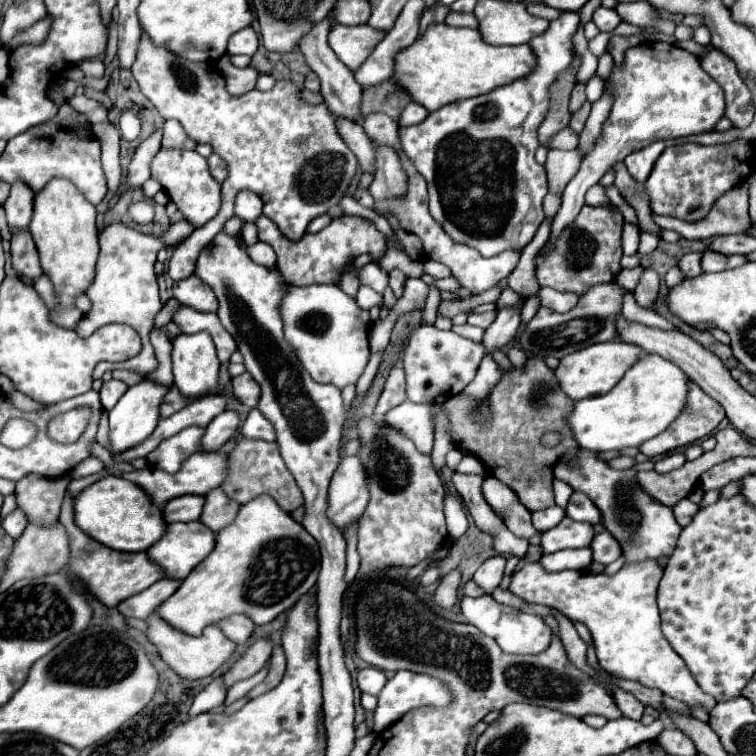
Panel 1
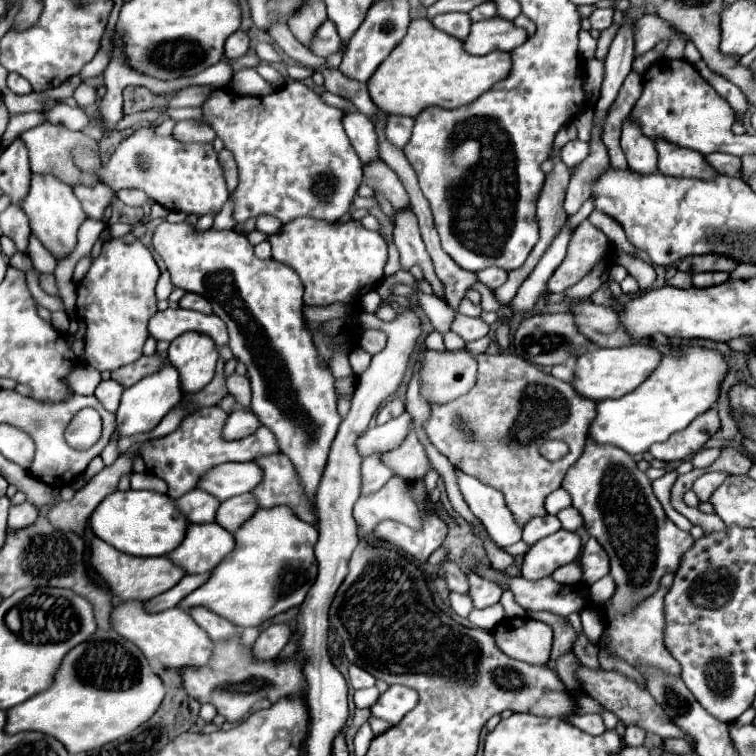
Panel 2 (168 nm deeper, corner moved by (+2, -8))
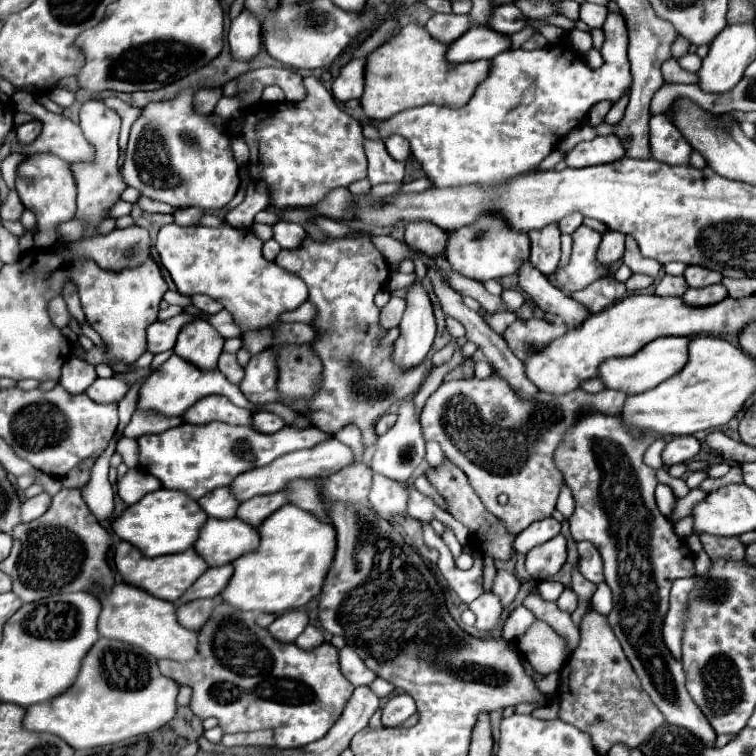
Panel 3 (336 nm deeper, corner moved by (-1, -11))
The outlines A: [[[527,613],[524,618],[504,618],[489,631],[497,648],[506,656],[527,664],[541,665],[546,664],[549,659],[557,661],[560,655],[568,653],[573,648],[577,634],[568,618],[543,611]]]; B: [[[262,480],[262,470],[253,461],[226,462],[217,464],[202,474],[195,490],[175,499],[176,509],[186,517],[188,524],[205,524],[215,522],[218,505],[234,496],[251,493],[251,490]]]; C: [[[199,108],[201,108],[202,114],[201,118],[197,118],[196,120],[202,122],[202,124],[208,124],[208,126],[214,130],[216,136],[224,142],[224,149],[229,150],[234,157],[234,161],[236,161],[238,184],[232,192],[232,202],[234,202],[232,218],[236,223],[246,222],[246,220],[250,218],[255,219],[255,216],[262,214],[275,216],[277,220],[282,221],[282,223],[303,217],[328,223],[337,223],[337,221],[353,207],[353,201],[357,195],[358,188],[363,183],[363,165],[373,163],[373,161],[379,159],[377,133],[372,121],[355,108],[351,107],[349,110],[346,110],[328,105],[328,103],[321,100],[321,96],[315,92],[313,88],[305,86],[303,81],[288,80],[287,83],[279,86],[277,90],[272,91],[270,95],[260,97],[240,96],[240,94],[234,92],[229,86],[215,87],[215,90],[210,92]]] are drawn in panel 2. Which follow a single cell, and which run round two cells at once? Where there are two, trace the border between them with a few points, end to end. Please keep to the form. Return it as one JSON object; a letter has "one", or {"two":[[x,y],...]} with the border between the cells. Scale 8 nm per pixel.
{"A":{"two":[[526,615],[541,620],[550,627],[552,632],[550,658]]},"B":{"two":[[195,489],[202,489],[213,495],[220,502]]},"C":{"two":[[343,109],[341,126],[353,150],[363,164]]}}

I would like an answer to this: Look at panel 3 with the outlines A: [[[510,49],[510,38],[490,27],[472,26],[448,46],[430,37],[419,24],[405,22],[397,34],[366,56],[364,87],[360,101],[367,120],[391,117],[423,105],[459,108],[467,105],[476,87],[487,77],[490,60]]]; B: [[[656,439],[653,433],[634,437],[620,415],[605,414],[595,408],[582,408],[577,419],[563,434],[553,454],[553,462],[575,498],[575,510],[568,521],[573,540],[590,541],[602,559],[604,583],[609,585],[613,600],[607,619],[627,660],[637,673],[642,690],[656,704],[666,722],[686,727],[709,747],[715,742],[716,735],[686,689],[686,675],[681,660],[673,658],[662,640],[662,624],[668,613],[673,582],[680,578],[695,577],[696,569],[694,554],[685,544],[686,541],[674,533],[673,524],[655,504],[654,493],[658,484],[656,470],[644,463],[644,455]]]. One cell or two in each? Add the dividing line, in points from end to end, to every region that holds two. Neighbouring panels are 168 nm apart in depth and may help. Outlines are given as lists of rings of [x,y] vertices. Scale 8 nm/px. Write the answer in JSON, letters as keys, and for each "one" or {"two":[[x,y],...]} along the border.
{"A":{"two":[[448,46],[444,54],[445,58],[451,63],[479,59],[489,60]]},"B":"one"}

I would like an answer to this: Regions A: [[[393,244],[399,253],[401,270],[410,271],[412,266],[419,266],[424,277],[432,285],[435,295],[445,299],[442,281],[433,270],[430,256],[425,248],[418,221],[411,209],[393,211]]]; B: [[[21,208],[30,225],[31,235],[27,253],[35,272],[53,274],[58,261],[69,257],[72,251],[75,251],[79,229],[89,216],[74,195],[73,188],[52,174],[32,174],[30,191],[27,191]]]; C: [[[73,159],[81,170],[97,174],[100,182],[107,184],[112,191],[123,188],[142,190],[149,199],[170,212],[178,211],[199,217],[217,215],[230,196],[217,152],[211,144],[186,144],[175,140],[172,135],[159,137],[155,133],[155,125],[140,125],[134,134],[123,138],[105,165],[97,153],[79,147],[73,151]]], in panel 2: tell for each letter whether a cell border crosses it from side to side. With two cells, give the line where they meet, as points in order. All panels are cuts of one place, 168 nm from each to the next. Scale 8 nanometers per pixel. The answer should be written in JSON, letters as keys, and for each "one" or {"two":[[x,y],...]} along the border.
{"A":"one","B":{"two":[[31,235],[34,235],[57,261]]},"C":"one"}

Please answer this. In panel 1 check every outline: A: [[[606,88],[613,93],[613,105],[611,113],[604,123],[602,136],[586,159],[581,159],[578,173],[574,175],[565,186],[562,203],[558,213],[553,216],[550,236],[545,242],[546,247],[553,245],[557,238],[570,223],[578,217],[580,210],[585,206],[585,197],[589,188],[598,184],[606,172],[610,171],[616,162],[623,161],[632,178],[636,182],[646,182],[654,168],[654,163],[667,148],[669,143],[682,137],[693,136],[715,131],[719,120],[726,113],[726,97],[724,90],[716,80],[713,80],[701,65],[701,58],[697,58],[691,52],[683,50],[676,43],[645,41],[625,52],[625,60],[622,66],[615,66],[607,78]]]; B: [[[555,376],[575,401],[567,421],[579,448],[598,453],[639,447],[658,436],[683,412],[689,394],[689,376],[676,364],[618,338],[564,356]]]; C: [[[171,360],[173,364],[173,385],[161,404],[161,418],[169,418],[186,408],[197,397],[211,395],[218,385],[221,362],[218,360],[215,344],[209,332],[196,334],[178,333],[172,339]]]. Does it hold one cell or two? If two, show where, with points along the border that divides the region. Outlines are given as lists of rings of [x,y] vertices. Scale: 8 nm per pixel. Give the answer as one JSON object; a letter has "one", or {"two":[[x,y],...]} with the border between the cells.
{"A":{"two":[[669,142],[666,140],[653,141],[644,147],[630,152],[622,160]]},"B":{"two":[[645,354],[608,391],[575,401]]},"C":{"two":[[172,385],[175,385],[184,395],[195,398]]}}

